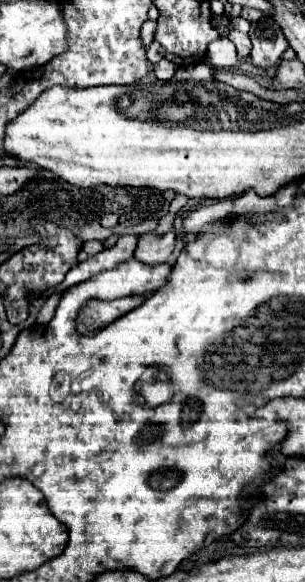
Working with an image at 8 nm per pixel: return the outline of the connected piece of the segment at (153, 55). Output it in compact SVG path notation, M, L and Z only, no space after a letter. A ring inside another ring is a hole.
M153 40L153 42L145 48L145 52L147 52L147 60L149 60L151 64L159 62L159 60L165 56L165 48L161 48L161 46L157 44L157 40Z

